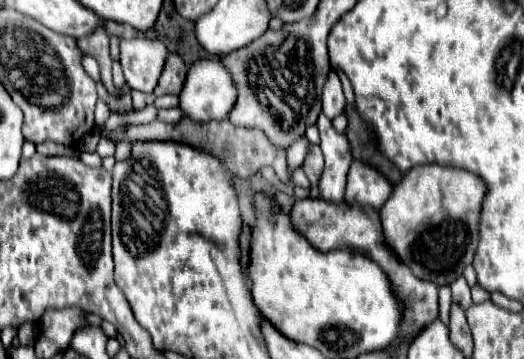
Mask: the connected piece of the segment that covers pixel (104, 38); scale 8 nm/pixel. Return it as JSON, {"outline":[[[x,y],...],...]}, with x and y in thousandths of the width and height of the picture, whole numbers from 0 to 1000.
{"outline":[[[183,78],[176,95],[153,106],[153,134],[179,156],[191,178],[191,206],[195,206],[195,234],[202,245],[202,256],[218,273],[225,273],[229,245],[218,240],[214,228],[214,162],[210,162],[210,111],[198,78]]]}

